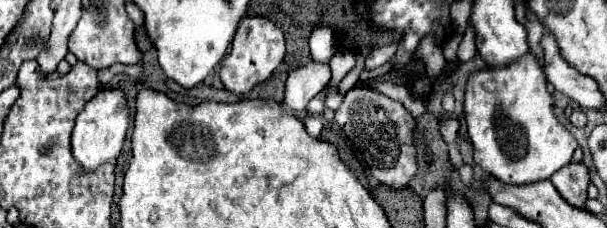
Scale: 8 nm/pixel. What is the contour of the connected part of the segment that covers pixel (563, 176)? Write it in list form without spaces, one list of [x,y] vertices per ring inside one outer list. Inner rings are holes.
[[[569,163],[561,171],[557,171],[551,179],[559,195],[571,203],[573,207],[585,207],[587,201],[587,185],[589,185],[589,169],[583,163]]]

